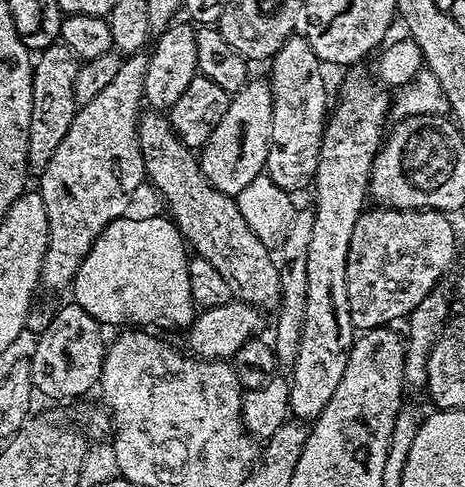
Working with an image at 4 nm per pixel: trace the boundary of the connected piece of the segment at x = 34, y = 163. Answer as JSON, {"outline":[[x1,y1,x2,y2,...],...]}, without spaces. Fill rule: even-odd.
{"outline":[[62,42,50,44,34,57,31,70,33,82,33,110,29,110,29,154,27,171,40,174,46,170,57,146,64,141,76,114,77,105,73,94,73,78,77,78,80,61]]}

